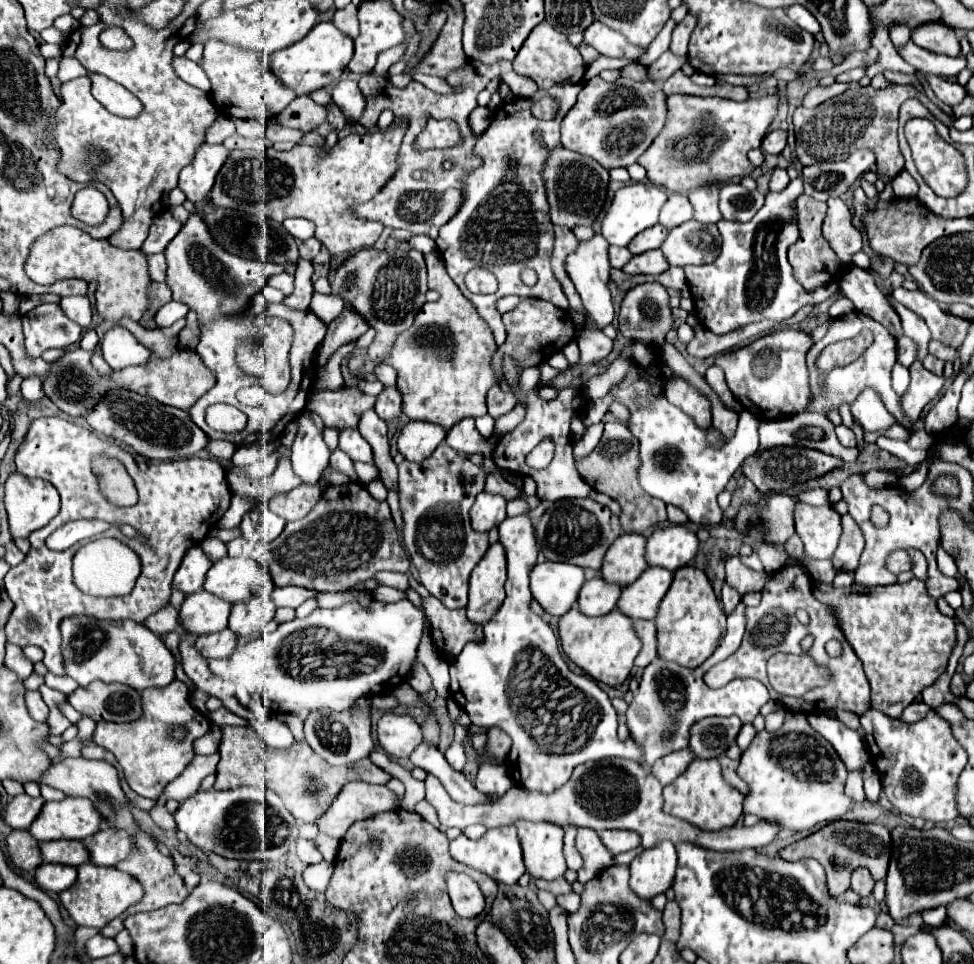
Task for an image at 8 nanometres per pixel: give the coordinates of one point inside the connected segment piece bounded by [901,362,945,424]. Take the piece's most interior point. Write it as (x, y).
(925, 385)

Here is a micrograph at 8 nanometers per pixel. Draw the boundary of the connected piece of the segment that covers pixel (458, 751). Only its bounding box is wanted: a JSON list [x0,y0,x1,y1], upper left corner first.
[445,740,465,770]

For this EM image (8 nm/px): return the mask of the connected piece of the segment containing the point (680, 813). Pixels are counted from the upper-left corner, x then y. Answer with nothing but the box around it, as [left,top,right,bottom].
[663,760,743,830]

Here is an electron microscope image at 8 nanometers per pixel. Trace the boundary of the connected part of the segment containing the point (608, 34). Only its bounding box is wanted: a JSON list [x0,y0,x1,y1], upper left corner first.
[583,20,645,60]

